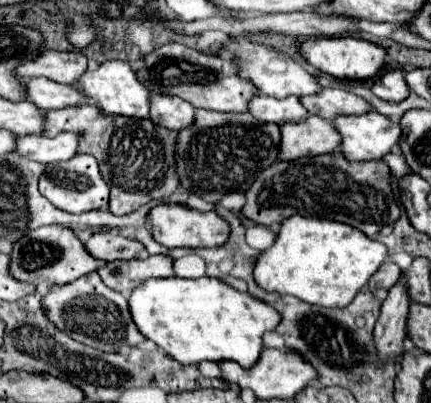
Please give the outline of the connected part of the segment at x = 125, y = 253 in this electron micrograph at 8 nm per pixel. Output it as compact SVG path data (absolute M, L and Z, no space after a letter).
M109 231L93 233L91 239L85 243L87 253L101 261L117 261L117 259L135 259L137 251L143 249L139 241L127 239L123 235L115 235Z

